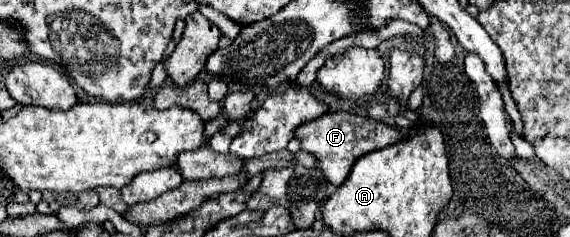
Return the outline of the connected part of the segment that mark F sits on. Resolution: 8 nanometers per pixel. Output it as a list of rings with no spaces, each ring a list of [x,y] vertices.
[[[336,111],[336,113],[326,113],[320,119],[300,125],[300,129],[296,129],[296,137],[300,139],[302,149],[318,157],[318,167],[326,173],[326,179],[332,185],[342,185],[348,173],[352,171],[352,165],[362,155],[402,141],[402,131],[370,117],[360,117],[348,111]]]

